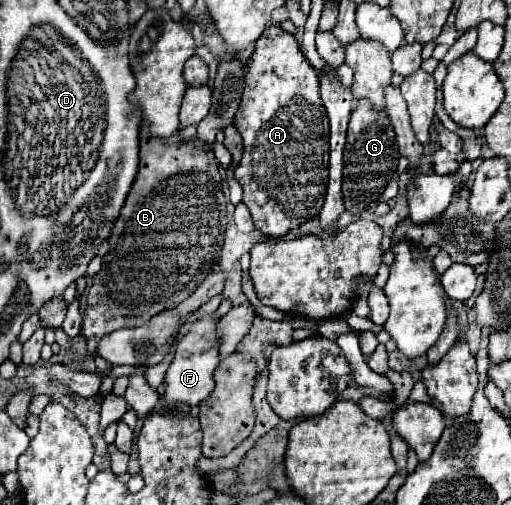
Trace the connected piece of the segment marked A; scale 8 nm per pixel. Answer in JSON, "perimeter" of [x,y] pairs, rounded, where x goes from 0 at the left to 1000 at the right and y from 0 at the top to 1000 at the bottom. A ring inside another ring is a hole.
{"perimeter":[[[523,55],[499,87],[479,147],[479,178],[460,226],[460,253],[476,273],[476,313],[460,333],[460,356],[476,368],[476,404],[491,416],[499,451],[519,467],[550,471],[566,455],[616,432],[636,400],[644,349],[644,238],[624,190],[624,150],[597,119],[573,67],[554,55]],[[534,333],[585,333],[573,341],[534,341]]]}

